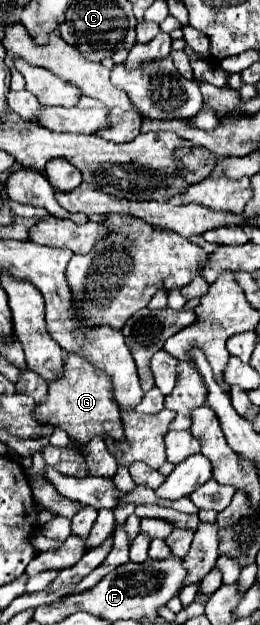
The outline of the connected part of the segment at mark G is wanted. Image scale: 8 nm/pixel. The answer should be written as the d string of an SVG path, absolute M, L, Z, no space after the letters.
M68 354L64 364L64 374L60 380L48 384L48 402L36 406L36 418L42 424L52 424L62 428L72 444L84 446L94 436L100 438L114 438L124 440L122 420L120 420L120 408L112 402L112 384L100 370L96 370L92 364L84 362L78 354Z

